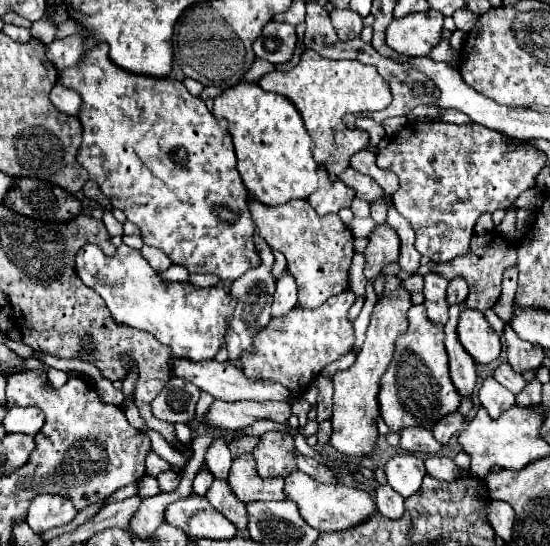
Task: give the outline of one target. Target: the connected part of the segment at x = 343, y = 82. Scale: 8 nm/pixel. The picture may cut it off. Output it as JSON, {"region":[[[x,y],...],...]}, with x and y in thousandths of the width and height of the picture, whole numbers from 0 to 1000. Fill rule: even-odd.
{"region":[[[553,92],[545,114],[531,128],[498,128],[491,136],[480,136],[469,147],[469,158],[484,168],[502,168],[520,176],[538,194],[567,253],[571,293],[575,300],[593,308],[604,333],[615,330],[622,311],[629,311],[636,286],[647,275],[669,267],[669,242],[629,231],[622,223],[622,212],[647,205],[698,201],[713,187],[709,161],[702,158],[687,128],[680,128],[680,121],[665,121],[651,110],[585,106],[567,92]]]}

